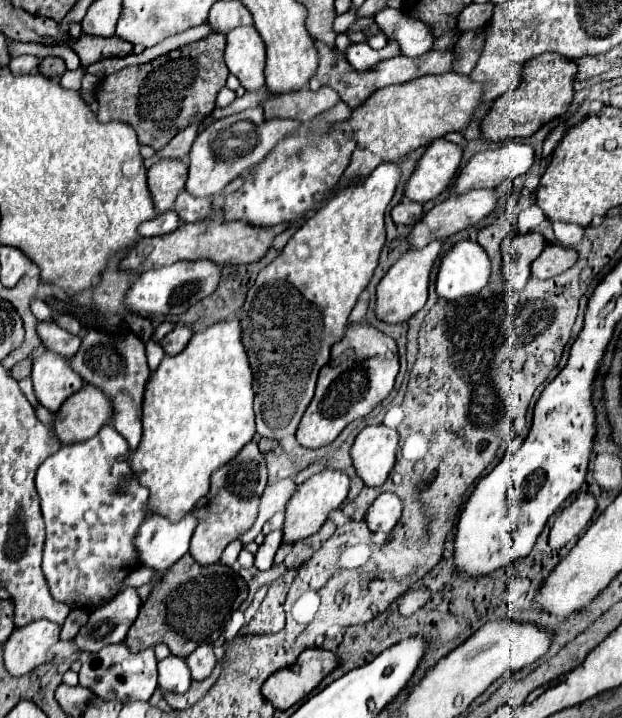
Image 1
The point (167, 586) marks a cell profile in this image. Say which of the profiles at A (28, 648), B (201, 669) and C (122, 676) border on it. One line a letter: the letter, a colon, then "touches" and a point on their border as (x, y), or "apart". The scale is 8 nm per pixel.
A: apart
B: touches (197, 648)
C: touches (136, 651)

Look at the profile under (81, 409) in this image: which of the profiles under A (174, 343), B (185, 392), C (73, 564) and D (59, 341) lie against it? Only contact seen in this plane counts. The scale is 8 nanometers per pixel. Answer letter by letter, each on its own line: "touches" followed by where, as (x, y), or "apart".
A: apart
B: apart
C: touches (88, 437)
D: apart

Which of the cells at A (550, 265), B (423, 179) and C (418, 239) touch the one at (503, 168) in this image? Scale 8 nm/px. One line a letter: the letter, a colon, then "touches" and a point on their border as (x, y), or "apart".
A: apart
B: touches (454, 177)
C: touches (472, 189)

